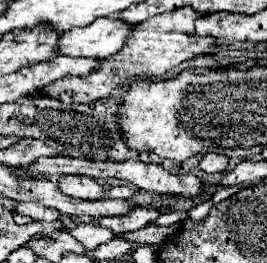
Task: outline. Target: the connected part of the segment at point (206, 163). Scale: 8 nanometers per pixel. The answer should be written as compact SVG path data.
M204 154L200 160L200 170L206 174L216 174L216 172L226 172L228 170L228 158L222 154Z

